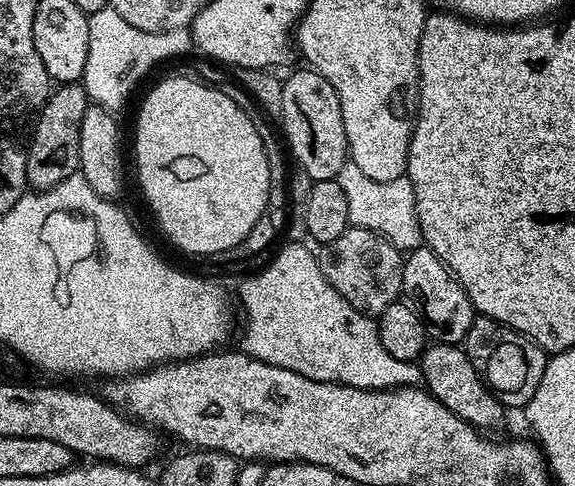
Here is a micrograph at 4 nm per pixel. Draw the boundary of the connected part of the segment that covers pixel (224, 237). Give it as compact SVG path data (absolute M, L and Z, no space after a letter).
M167 77L160 85L155 85L147 93L143 106L139 109L139 118L135 121L135 169L139 172L139 185L143 188L143 197L159 224L159 229L183 253L192 253L195 257L211 257L221 255L249 235L253 227L264 220L267 200L273 196L271 176L269 175L269 159L265 155L265 147L261 143L261 135L257 135L255 117L247 114L233 98L211 85L202 85L191 77Z

